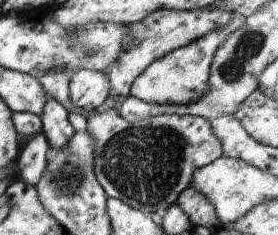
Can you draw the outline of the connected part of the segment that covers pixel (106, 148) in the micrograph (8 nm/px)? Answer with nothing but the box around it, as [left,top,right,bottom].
[37,67,223,215]

